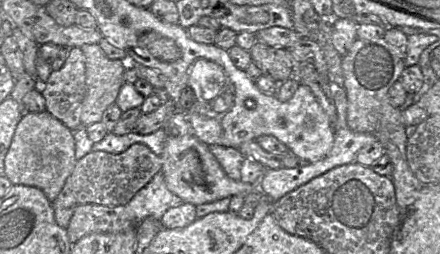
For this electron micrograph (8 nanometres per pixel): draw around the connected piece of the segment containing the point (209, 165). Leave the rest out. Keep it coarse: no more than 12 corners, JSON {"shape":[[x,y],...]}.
{"shape":[[194,134],[167,136],[167,188],[198,206],[256,186],[229,178]]}

